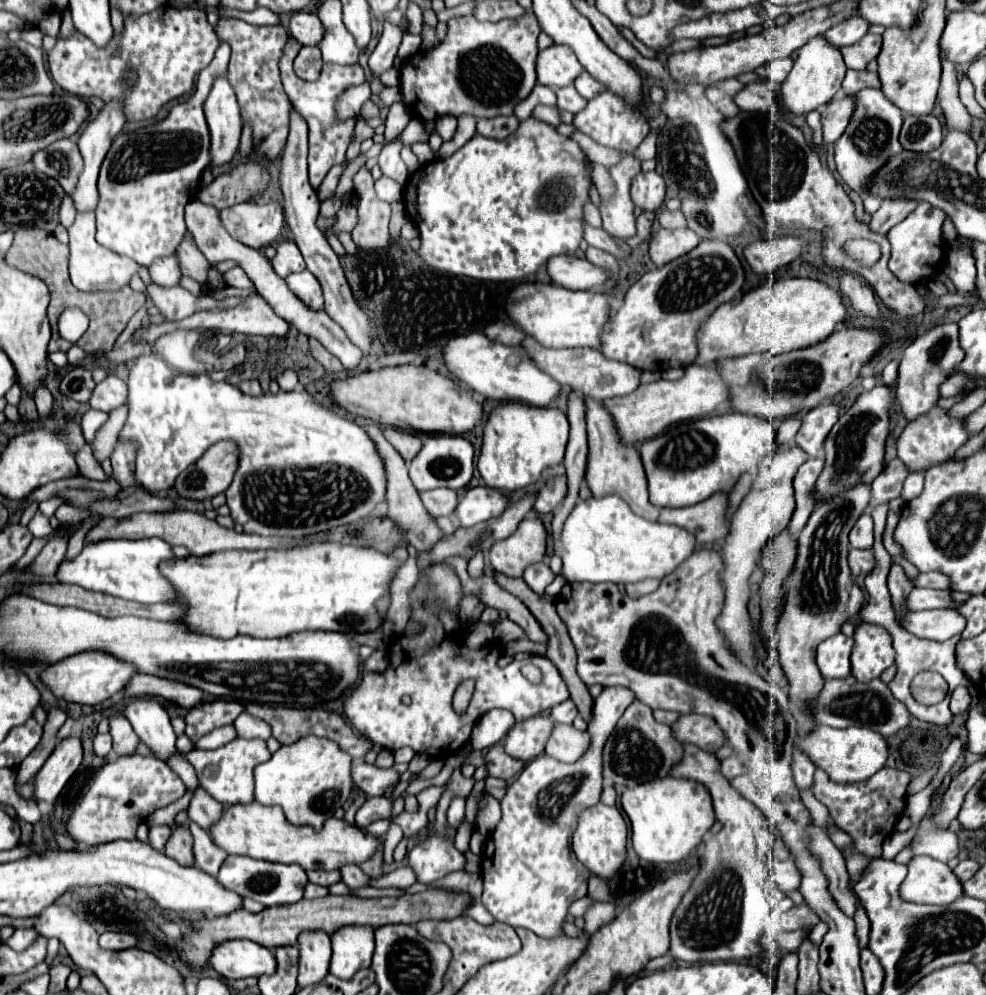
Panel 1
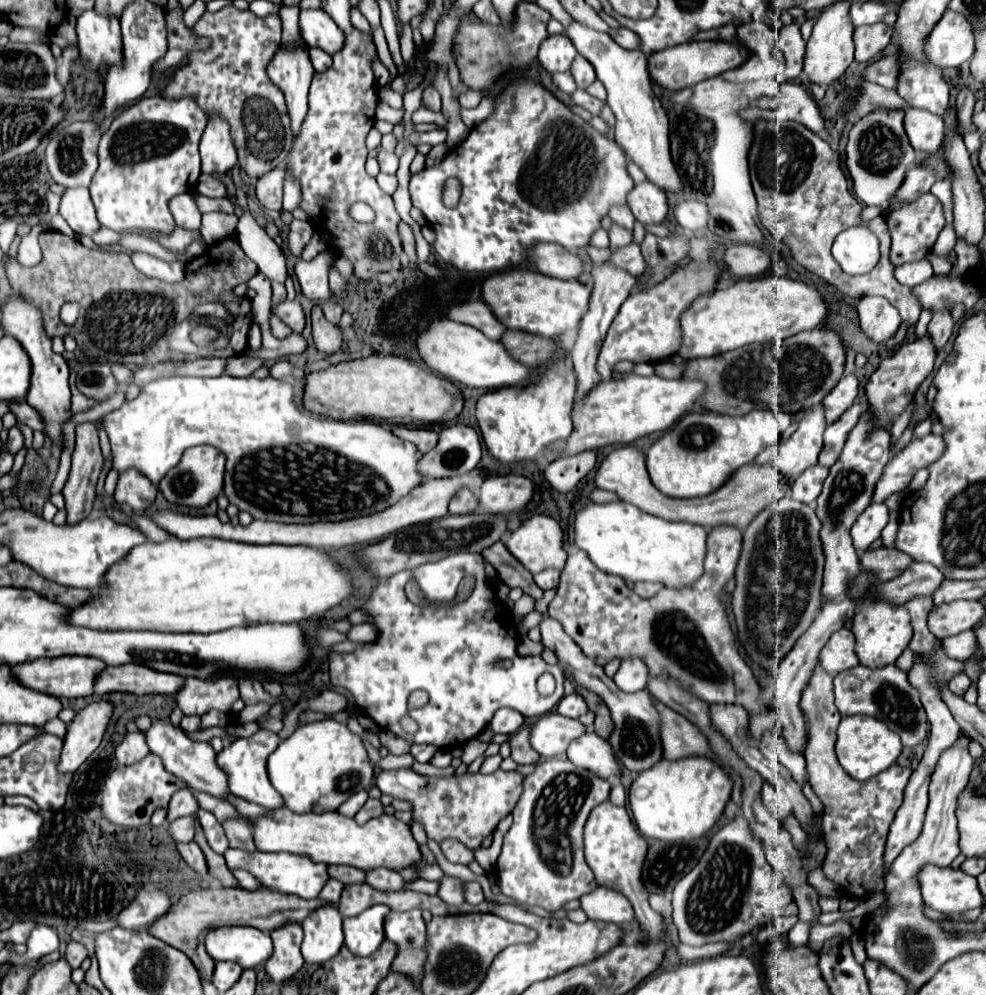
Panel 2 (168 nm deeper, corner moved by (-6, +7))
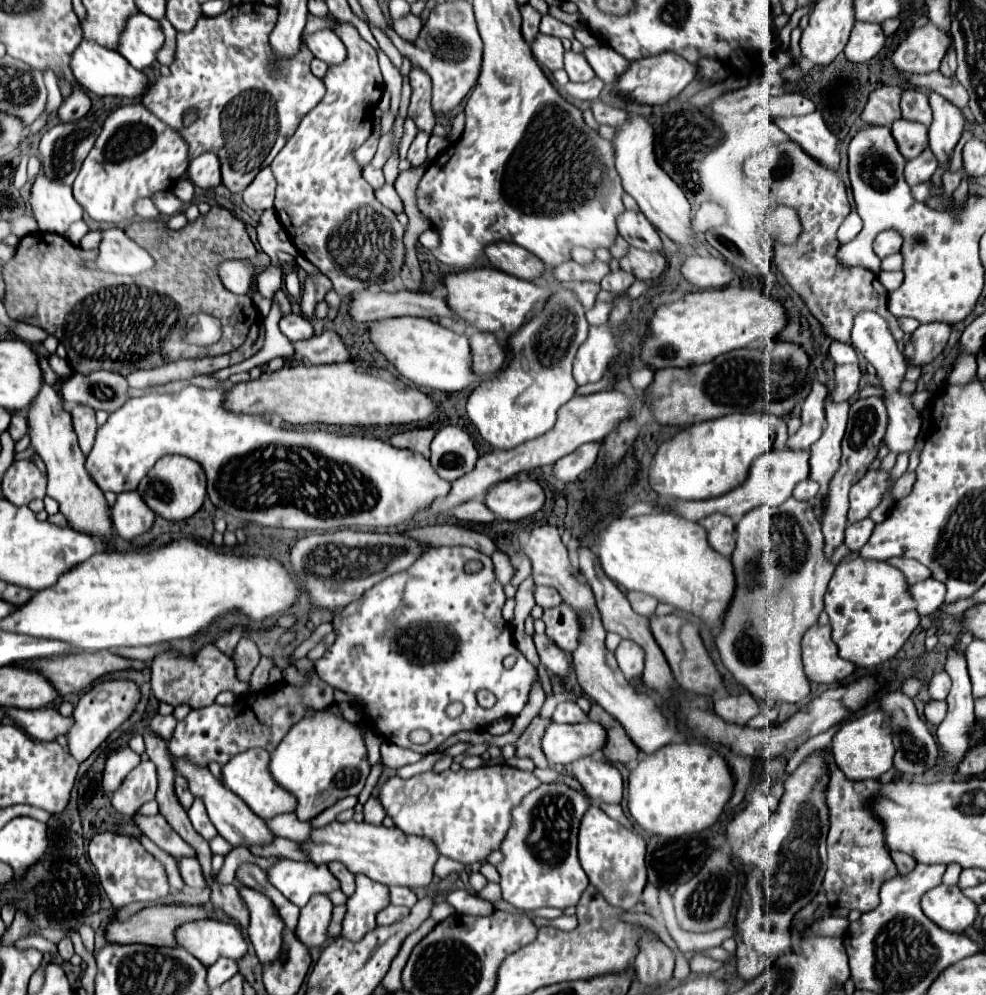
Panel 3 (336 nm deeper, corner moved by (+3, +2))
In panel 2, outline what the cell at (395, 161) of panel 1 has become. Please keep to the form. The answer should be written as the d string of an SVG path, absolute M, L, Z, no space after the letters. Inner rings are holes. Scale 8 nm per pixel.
M380 151L377 156L380 171L395 174L399 167L399 157L395 153Z

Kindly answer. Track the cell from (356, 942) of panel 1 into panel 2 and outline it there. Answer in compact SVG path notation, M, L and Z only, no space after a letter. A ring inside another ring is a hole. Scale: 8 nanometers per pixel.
M375 904L361 912L359 916L345 918L345 944L357 956L371 956L379 944L385 940L383 934L383 918L389 912L389 906Z

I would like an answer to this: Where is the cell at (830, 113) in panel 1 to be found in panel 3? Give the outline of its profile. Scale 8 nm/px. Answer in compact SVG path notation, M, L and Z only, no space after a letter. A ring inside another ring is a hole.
M896 85L874 89L868 97L868 103L860 119L872 125L892 125L896 119L900 119L900 105L898 105L900 95L902 95L902 87Z

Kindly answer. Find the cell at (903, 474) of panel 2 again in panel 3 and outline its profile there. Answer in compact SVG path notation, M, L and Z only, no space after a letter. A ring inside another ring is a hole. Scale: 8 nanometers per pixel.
M868 471L862 481L850 489L850 511L848 521L860 521L870 515L882 501L882 497L892 487L892 477L888 471Z

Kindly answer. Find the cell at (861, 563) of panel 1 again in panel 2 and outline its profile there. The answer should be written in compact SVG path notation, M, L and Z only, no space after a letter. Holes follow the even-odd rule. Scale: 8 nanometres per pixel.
M873 548L873 550L867 550L863 556L861 556L861 566L863 570L871 572L873 576L877 576L881 582L887 582L887 580L893 580L897 578L899 574L903 574L915 560L911 556L907 556L905 552L901 550L895 550L895 548Z

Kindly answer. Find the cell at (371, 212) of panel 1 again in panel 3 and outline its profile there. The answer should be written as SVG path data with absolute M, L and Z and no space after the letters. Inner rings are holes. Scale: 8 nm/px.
M340 23L336 33L346 45L348 57L340 65L328 67L328 73L322 79L326 85L324 99L302 117L296 133L276 155L270 169L278 181L274 209L280 225L286 229L298 251L332 281L336 293L340 297L350 297L352 293L376 289L400 273L404 263L404 227L398 223L396 215L374 197L374 189L364 181L362 169L354 161L354 149L372 133L372 111L384 91L376 49L348 23Z

